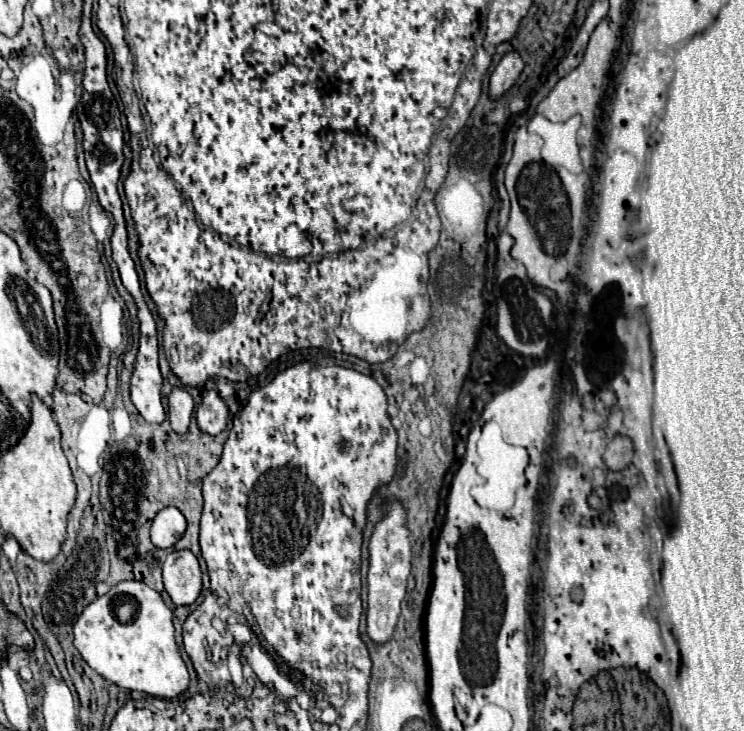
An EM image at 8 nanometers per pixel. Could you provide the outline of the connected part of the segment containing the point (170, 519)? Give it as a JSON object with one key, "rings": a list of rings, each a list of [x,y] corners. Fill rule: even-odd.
{"rings":[[[176,507],[162,509],[152,523],[152,543],[158,549],[174,547],[174,543],[184,535],[186,519]]]}

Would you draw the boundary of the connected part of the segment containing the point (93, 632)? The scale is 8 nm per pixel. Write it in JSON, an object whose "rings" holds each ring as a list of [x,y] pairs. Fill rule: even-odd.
{"rings":[[[122,581],[114,585],[106,595],[94,599],[74,625],[74,647],[80,651],[82,659],[100,673],[106,681],[116,683],[122,689],[139,691],[160,699],[172,699],[184,693],[190,685],[190,675],[180,649],[174,639],[172,611],[164,603],[158,591],[150,589],[142,581]]]}

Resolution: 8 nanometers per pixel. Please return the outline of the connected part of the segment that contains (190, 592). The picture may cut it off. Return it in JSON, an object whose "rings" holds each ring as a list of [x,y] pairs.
{"rings":[[[174,549],[162,565],[162,575],[164,587],[176,605],[192,605],[198,599],[202,591],[202,577],[198,559],[192,551]]]}

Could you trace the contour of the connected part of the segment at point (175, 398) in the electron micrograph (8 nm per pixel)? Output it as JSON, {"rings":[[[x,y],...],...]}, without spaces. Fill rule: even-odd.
{"rings":[[[174,387],[170,397],[168,397],[168,417],[170,417],[172,429],[176,433],[186,433],[188,431],[192,411],[194,411],[192,395],[182,387]]]}

